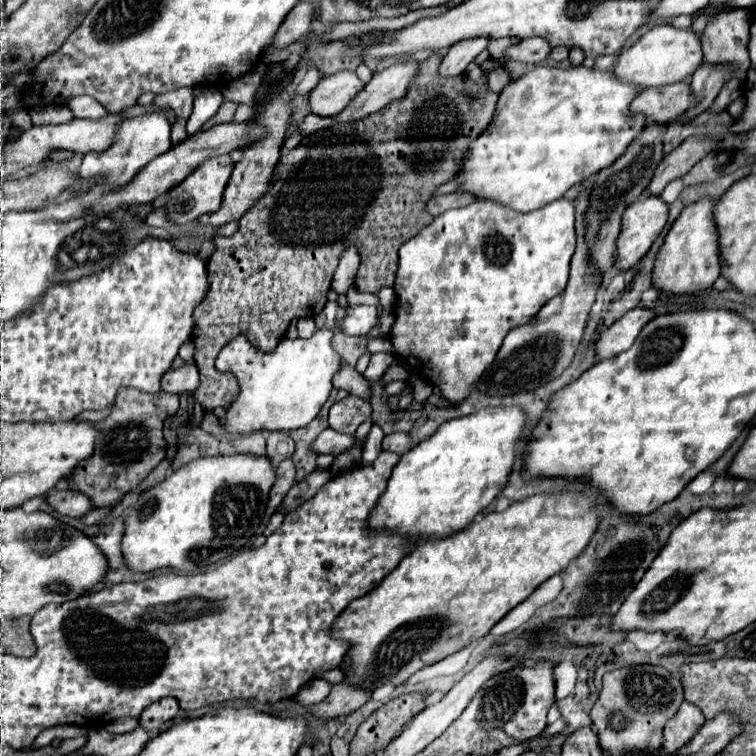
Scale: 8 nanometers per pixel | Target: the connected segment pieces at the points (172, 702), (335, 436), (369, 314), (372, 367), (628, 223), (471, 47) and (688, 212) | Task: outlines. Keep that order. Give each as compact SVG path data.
M174 697L158 699L156 703L148 705L144 709L144 713L140 715L140 727L144 727L148 733L156 733L162 723L166 723L166 721L176 717L178 709L180 707L178 707L178 701Z
M326 429L324 433L320 433L314 441L312 441L312 451L316 451L318 455L340 455L342 451L346 451L348 447L354 445L354 437L352 435L344 435L338 433L334 429Z
M358 305L358 307L348 307L346 317L342 321L342 333L346 335L368 335L370 329L378 323L378 311L376 307L368 305Z
M374 353L372 359L370 359L370 365L368 365L364 372L364 379L366 379L370 385L374 385L374 381L378 381L378 379L384 375L386 367L391 365L392 361L394 361L394 357L392 357L390 353Z
M644 195L622 215L622 229L616 239L616 269L634 267L660 235L668 219L668 205L660 197Z
M470 39L470 41L460 41L452 45L440 63L440 69L438 69L440 77L462 75L468 63L472 63L476 55L480 55L488 47L488 43L490 43L488 39Z
M700 199L686 207L682 215L670 227L652 269L652 285L670 295L690 295L702 289L712 287L712 283L720 277L720 261L718 261L718 235L712 219L714 199Z

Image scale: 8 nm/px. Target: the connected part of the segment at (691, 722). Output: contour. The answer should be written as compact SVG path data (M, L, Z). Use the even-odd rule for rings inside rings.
M684 701L678 713L664 727L664 745L662 745L664 751L674 755L680 747L692 741L692 737L696 735L696 731L700 731L704 721L706 719L702 711L698 707L692 707L692 703Z

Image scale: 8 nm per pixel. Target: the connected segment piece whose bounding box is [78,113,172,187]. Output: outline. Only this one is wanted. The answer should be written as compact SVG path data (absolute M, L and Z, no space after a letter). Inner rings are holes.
M148 113L148 115L140 115L134 119L126 119L120 123L118 133L116 133L116 141L110 149L106 149L104 153L88 153L84 155L84 161L78 169L78 175L82 179L92 179L92 177L102 177L104 185L110 187L118 187L118 185L126 185L128 181L132 181L132 177L152 159L156 159L158 155L162 155L164 151L168 151L172 147L170 143L170 123L166 119L164 113Z

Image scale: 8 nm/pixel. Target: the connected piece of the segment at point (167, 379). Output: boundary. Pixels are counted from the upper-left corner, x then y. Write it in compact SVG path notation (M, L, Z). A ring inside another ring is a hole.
M184 363L178 369L166 371L160 379L160 387L166 393L176 393L176 395L192 393L198 387L198 383L200 383L198 369L196 369L196 365L190 365L190 363Z

